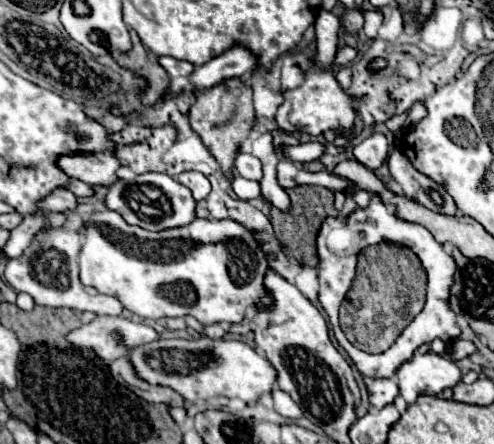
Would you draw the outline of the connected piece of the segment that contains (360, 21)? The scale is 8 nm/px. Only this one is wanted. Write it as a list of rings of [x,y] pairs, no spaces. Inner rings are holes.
[[[346,10],[344,16],[342,16],[342,24],[344,24],[346,32],[360,34],[360,30],[364,26],[364,16],[362,16],[360,10]]]

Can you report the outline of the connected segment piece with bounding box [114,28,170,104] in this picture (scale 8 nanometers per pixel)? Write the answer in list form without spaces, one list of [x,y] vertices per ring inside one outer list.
[[[130,28],[130,38],[132,38],[132,48],[128,52],[116,52],[114,58],[120,66],[132,68],[138,76],[146,78],[150,88],[144,94],[142,102],[156,104],[162,98],[162,94],[168,90],[170,78],[168,78],[166,70],[158,64],[158,58],[148,50],[148,46],[142,44],[142,40],[138,38],[138,34],[132,28]]]

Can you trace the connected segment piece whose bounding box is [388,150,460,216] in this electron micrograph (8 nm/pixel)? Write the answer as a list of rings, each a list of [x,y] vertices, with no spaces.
[[[394,150],[388,156],[388,170],[408,198],[440,214],[460,214],[456,204],[452,202],[452,196],[438,182],[418,172],[400,150]]]

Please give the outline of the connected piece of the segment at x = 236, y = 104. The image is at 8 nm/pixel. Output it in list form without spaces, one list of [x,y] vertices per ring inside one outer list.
[[[242,78],[224,80],[208,90],[196,92],[196,100],[190,106],[190,126],[196,130],[204,142],[204,146],[212,152],[212,156],[222,166],[226,178],[234,174],[234,156],[242,140],[248,138],[254,126],[254,102],[252,102],[252,88],[242,82]]]

